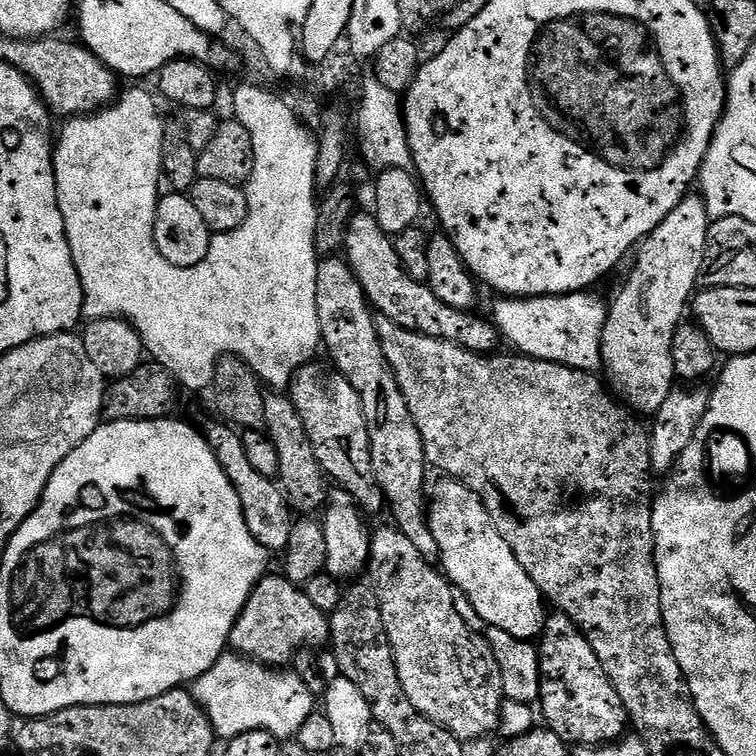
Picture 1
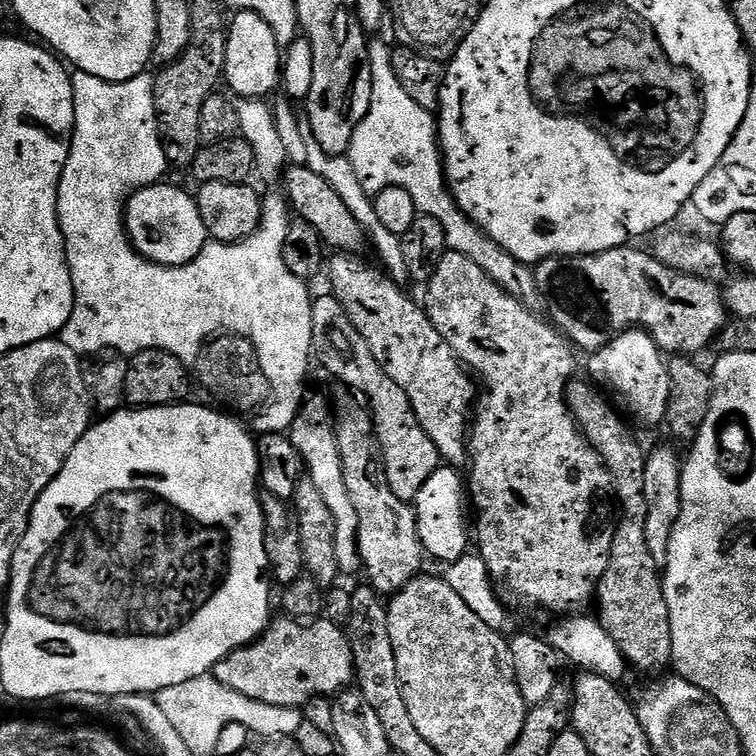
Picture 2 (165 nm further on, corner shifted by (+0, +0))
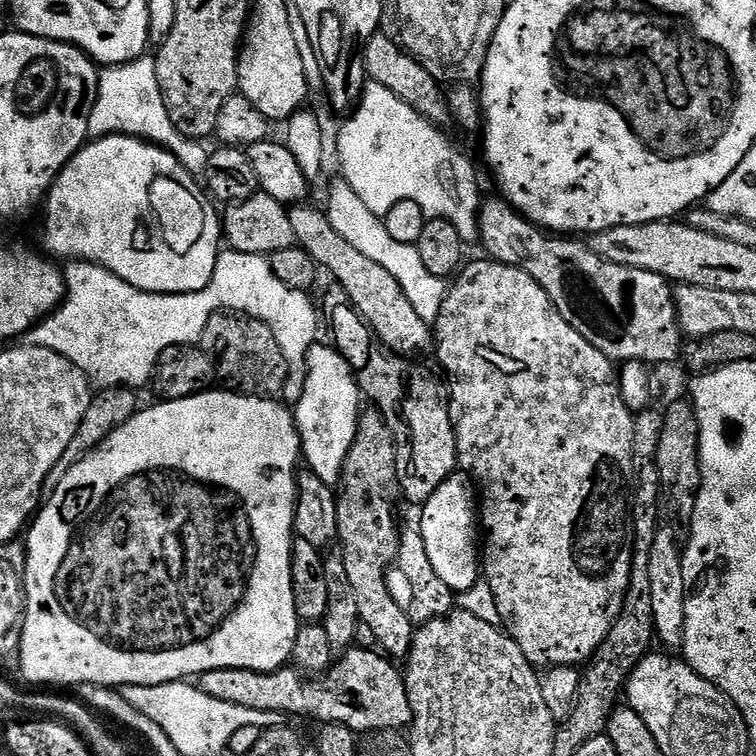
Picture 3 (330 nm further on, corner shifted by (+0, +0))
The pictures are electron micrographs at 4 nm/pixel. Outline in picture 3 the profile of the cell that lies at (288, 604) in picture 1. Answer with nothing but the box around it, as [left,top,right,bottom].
[198,646,412,734]

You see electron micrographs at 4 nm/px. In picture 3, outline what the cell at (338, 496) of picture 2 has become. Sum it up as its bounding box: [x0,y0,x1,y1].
[294,344,362,483]

